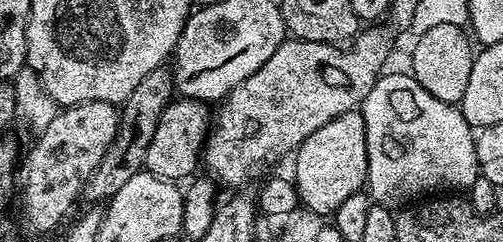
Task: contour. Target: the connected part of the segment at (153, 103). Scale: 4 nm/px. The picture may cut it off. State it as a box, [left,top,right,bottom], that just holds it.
[84,68,175,203]

